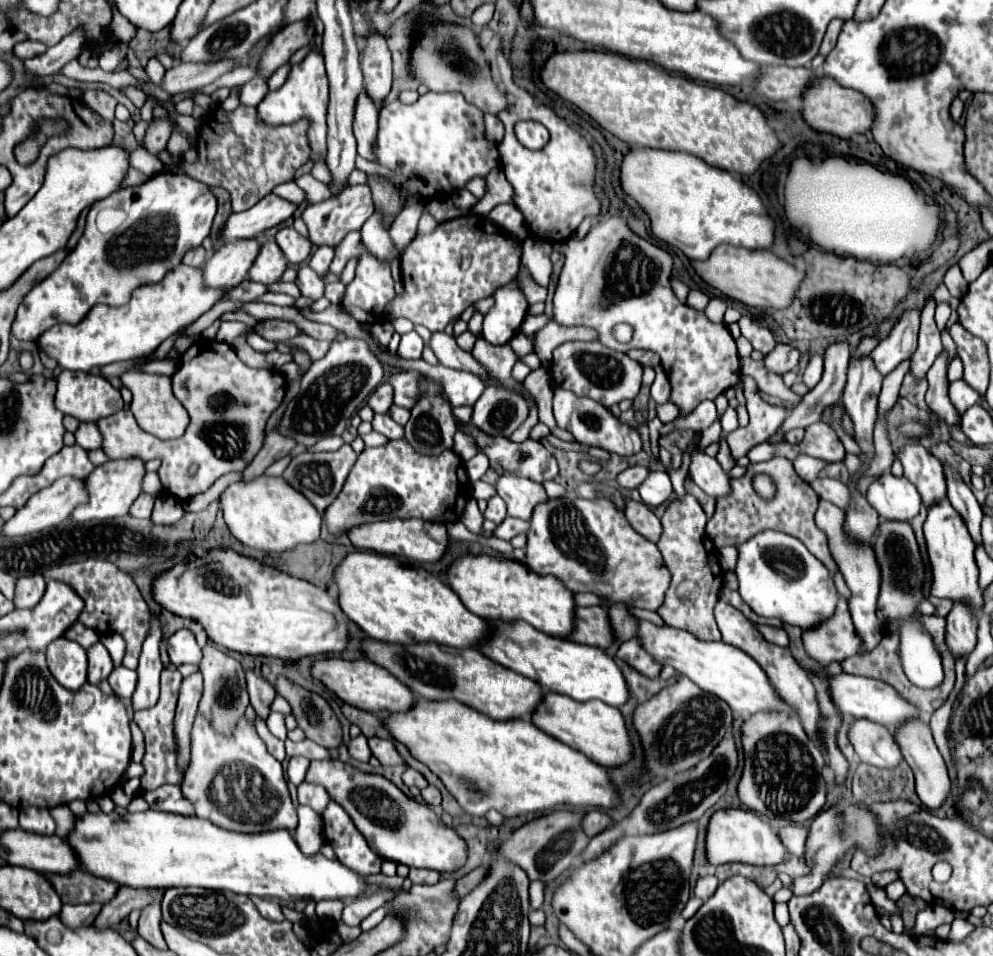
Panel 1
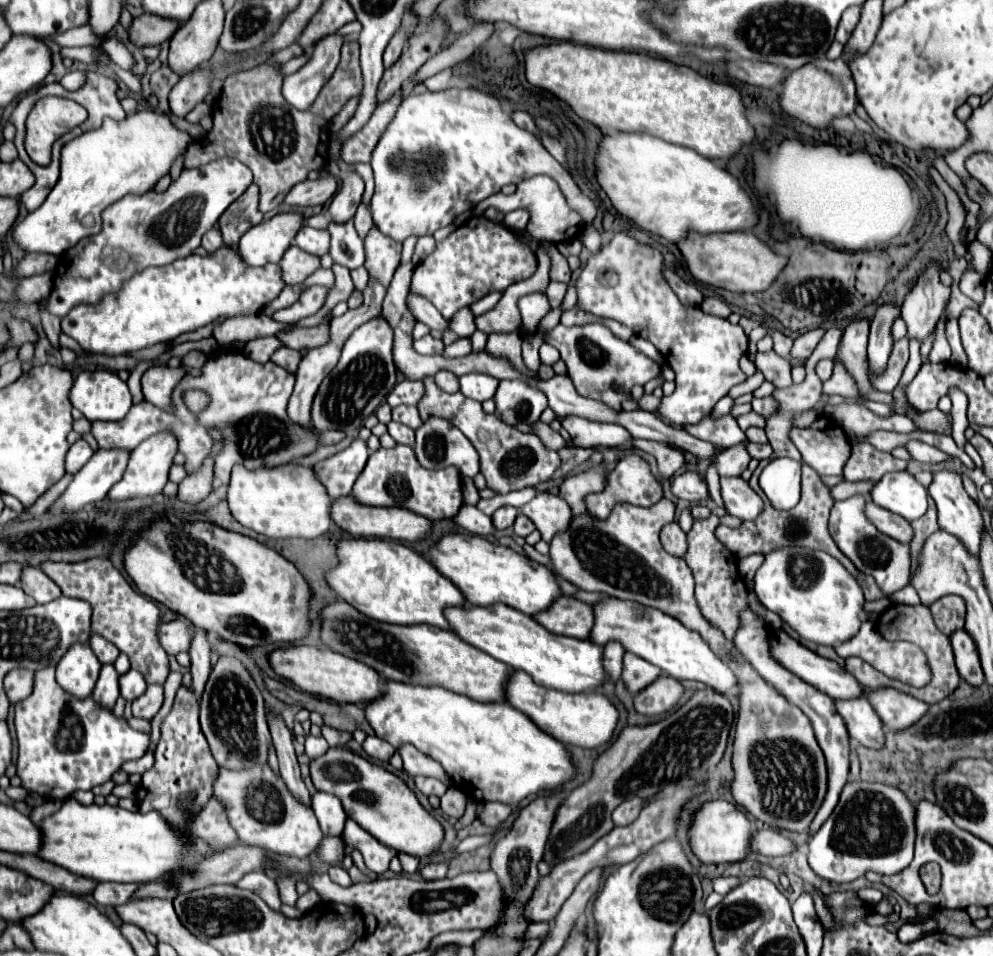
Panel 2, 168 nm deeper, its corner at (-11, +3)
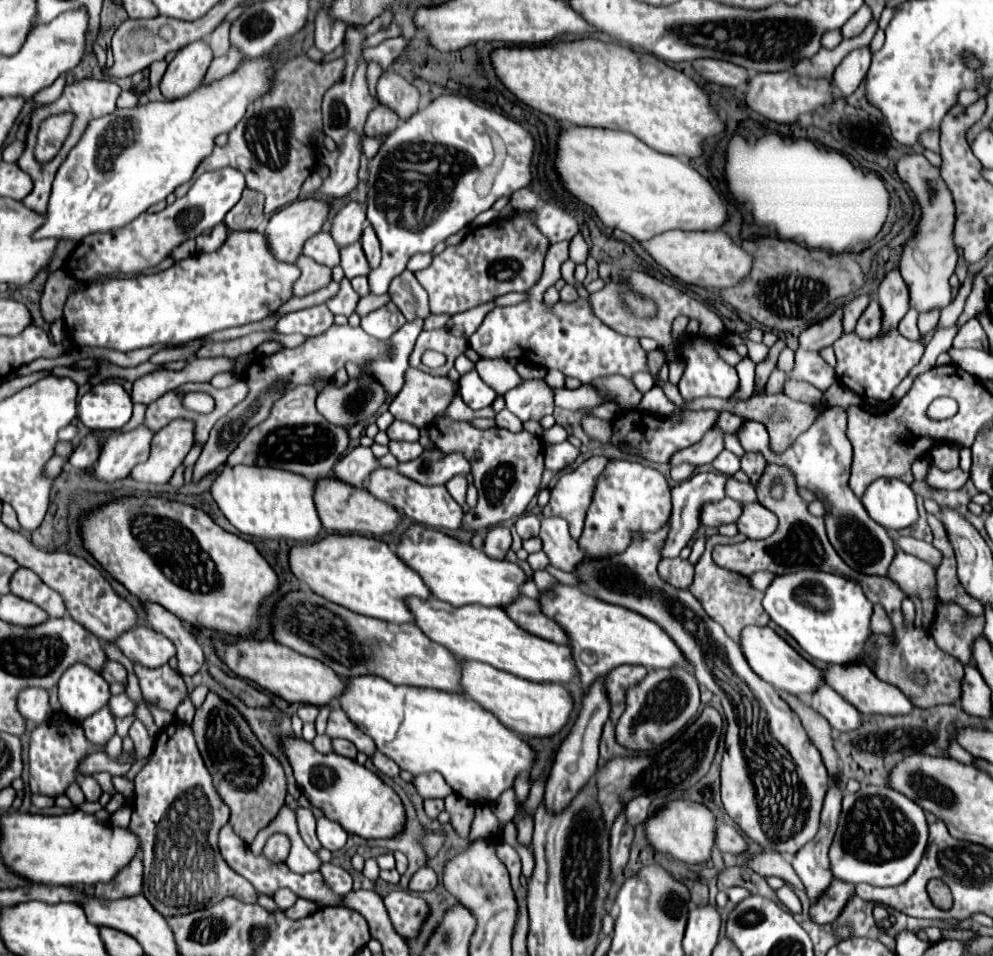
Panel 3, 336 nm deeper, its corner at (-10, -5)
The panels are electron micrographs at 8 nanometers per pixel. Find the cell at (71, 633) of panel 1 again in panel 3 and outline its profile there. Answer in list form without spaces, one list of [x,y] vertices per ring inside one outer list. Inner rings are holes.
[[[105,660],[103,668],[101,668],[101,676],[111,684],[111,682],[125,682],[127,678],[127,670],[123,668],[123,664],[115,662],[115,660]]]

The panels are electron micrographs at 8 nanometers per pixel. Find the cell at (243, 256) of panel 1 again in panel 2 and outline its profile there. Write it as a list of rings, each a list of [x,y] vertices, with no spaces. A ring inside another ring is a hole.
[[[278,212],[268,220],[252,226],[238,244],[238,252],[250,266],[264,266],[278,262],[292,246],[294,236],[304,224],[304,216],[298,212]]]

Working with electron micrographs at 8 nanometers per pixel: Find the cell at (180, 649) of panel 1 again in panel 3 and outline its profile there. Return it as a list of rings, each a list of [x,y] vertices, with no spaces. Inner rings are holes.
[[[143,624],[131,632],[125,632],[117,644],[129,660],[135,660],[149,668],[163,666],[169,662],[169,658],[175,656],[175,646],[171,640]]]

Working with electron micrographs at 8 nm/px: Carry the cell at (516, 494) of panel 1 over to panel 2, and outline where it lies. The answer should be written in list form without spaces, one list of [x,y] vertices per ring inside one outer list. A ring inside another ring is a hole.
[[[538,492],[520,512],[536,524],[536,530],[548,544],[558,532],[566,532],[572,522],[572,510],[568,504],[560,496],[548,492]]]

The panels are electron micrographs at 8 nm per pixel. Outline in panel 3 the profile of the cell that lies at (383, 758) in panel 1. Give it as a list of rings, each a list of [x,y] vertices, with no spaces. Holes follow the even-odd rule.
[[[425,772],[413,776],[413,786],[421,798],[447,798],[453,790],[445,784],[439,772]]]

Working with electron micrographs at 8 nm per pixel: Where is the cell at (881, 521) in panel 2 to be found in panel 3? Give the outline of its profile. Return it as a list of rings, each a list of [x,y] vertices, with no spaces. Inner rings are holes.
[[[897,536],[895,544],[897,544],[899,550],[903,550],[907,554],[913,554],[913,556],[917,556],[921,560],[927,560],[933,566],[939,566],[939,562],[941,562],[941,552],[933,544],[927,544],[923,540],[909,538],[909,536]]]

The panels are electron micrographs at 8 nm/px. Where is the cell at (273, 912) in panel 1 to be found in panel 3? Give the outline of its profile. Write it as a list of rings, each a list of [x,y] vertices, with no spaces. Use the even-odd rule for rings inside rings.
[[[177,720],[171,722],[157,734],[149,764],[135,776],[135,806],[129,824],[143,844],[143,896],[165,918],[211,906],[225,896],[235,896],[241,902],[257,902],[255,888],[243,876],[233,872],[219,854],[217,832],[227,820],[229,808],[223,804],[223,800],[219,800],[219,794],[215,794],[211,774],[199,756],[191,726]]]

